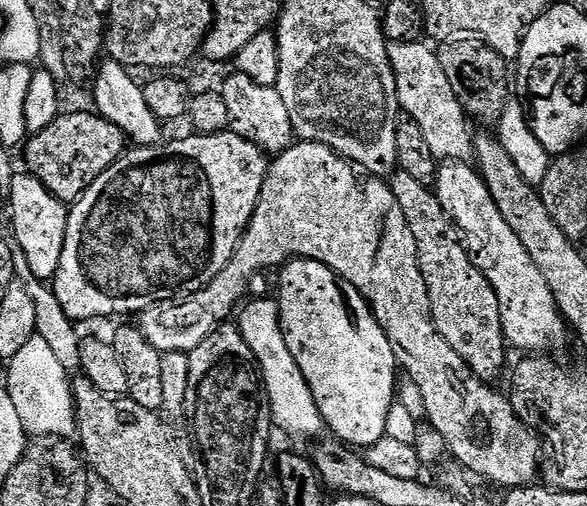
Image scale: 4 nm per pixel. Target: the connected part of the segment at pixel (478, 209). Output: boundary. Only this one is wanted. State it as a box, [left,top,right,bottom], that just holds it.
[434,160,569,354]

